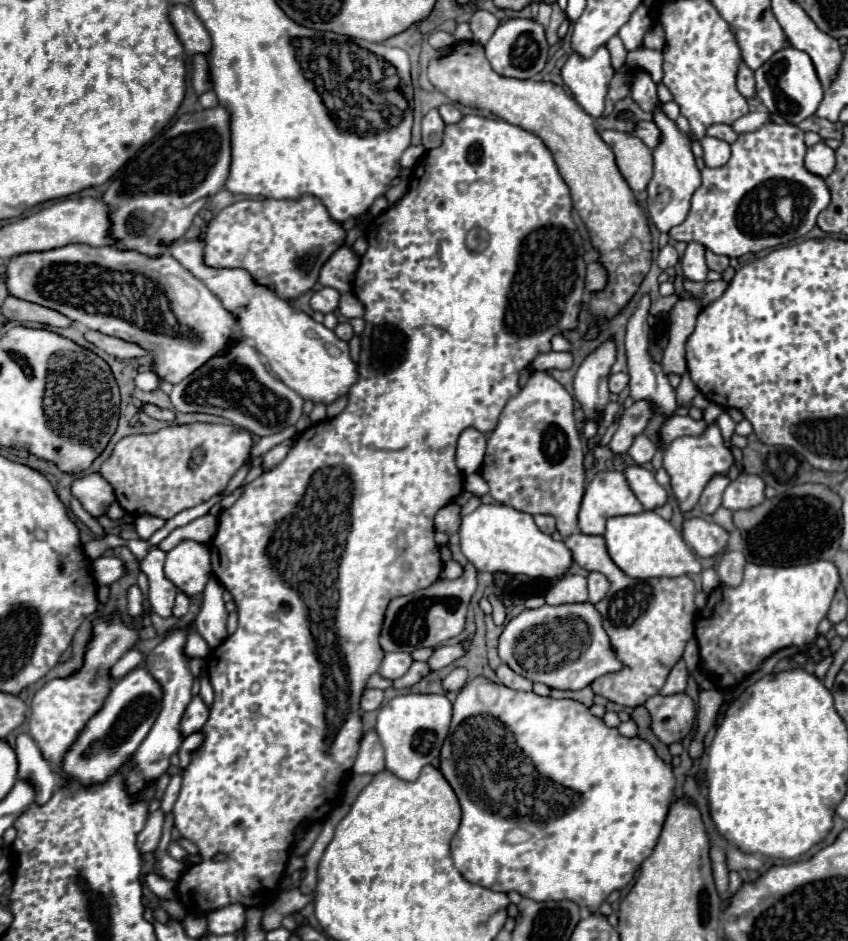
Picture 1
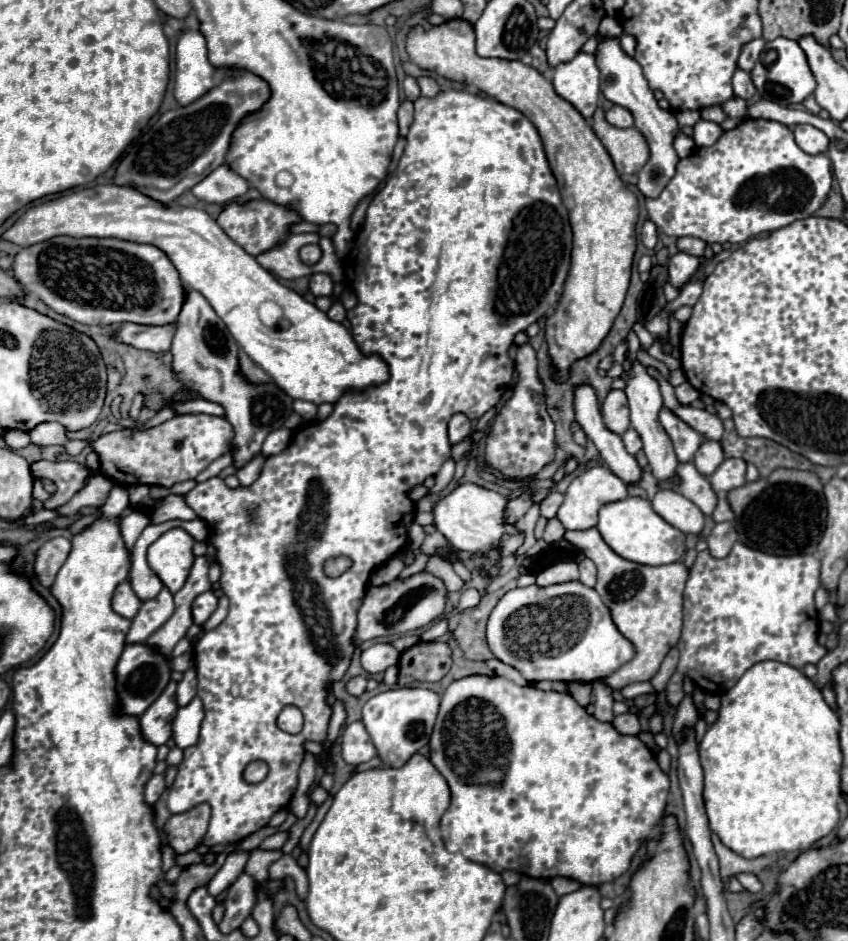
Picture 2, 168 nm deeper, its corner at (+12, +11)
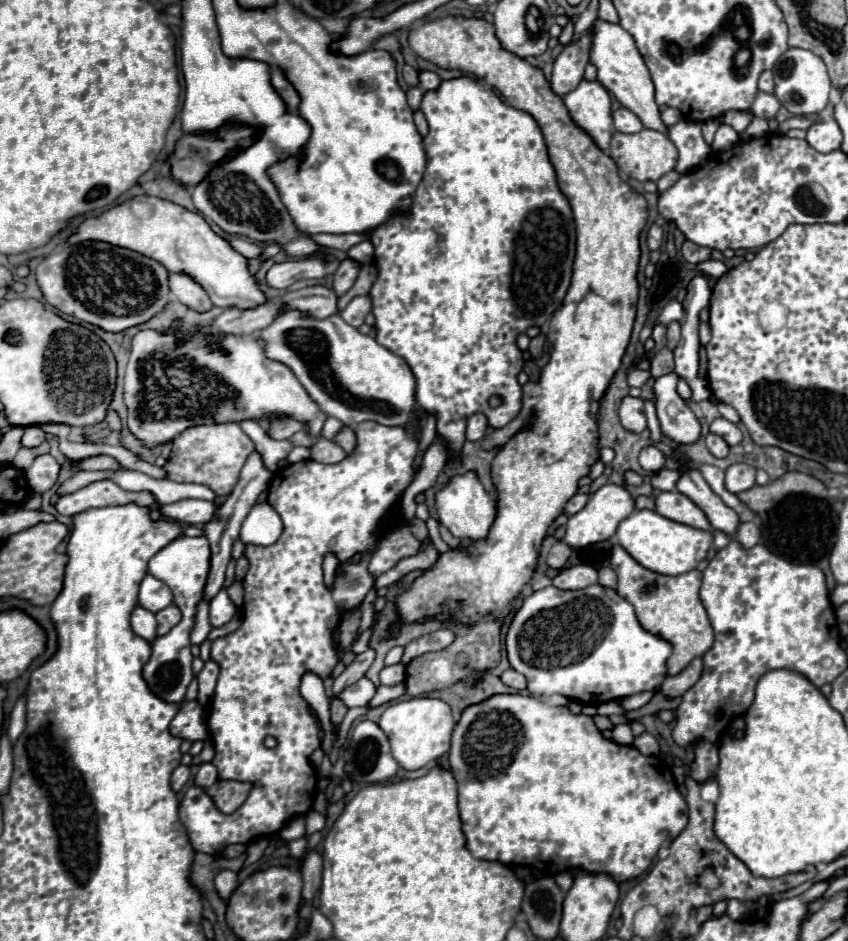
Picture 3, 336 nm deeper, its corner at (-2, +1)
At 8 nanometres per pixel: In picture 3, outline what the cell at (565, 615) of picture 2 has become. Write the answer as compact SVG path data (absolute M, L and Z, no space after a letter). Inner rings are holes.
M596 583L576 591L562 591L550 585L526 597L508 629L506 651L512 669L528 679L528 691L532 695L564 695L582 705L598 707L642 691L656 691L668 675L666 661L672 655L672 645L646 631L640 625L634 607L614 589Z

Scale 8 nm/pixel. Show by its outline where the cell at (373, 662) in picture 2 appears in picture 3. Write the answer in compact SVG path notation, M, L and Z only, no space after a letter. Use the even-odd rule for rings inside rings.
M400 663L390 665L390 667L384 667L382 673L380 673L382 685L398 685L398 683L404 681L404 677L406 677L406 669Z

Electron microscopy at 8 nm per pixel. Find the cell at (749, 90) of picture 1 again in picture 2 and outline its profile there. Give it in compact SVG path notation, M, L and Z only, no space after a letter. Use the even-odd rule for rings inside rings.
M736 69L734 77L732 77L732 87L734 87L734 95L742 97L742 99L750 99L756 91L754 91L754 83L750 79L748 71Z

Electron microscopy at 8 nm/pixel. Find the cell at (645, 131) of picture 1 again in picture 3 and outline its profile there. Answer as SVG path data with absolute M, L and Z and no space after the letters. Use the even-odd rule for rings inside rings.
M626 107L612 111L612 121L614 121L614 129L620 133L638 133L640 129L644 129L642 121Z

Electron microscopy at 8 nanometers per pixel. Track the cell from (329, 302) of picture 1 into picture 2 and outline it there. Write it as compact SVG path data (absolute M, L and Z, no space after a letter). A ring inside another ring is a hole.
M316 273L310 277L310 283L308 283L308 291L314 295L314 297L330 297L332 295L332 279L330 275L326 273Z

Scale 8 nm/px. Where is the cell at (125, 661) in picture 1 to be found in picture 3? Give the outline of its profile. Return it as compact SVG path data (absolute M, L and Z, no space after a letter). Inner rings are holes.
M168 605L166 609L156 613L156 619L158 619L158 635L164 635L180 621L180 611L176 609L176 605Z

